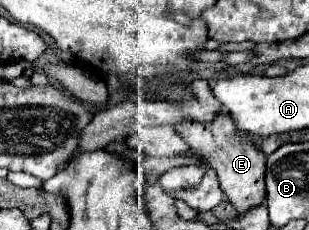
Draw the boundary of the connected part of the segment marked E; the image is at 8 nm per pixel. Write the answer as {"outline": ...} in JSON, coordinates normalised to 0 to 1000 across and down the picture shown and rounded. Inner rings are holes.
{"outline":[[[715,491],[689,535],[599,526],[586,543],[566,543],[566,570],[638,674],[650,674],[702,743],[715,822],[773,926],[799,926],[806,909],[858,874],[858,674],[806,604],[786,604],[786,587],[761,578],[748,509]]]}

